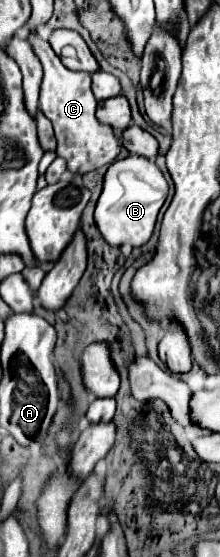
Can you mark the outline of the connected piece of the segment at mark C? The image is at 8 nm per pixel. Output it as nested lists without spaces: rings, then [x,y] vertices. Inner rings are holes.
[[[37,32],[29,34],[27,40],[31,42],[45,70],[43,84],[41,84],[39,110],[51,120],[55,128],[57,156],[63,158],[67,162],[67,168],[77,174],[87,174],[101,166],[113,164],[121,146],[115,138],[115,130],[109,124],[99,122],[95,116],[97,100],[91,92],[91,76],[87,72],[73,72],[67,66],[63,66],[61,58],[53,52],[51,44],[43,40]]]

